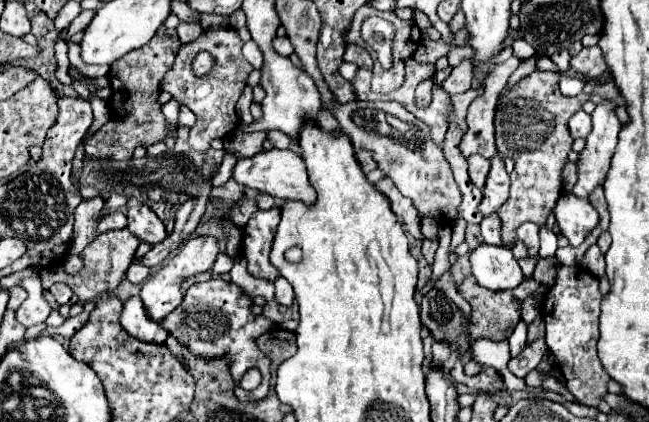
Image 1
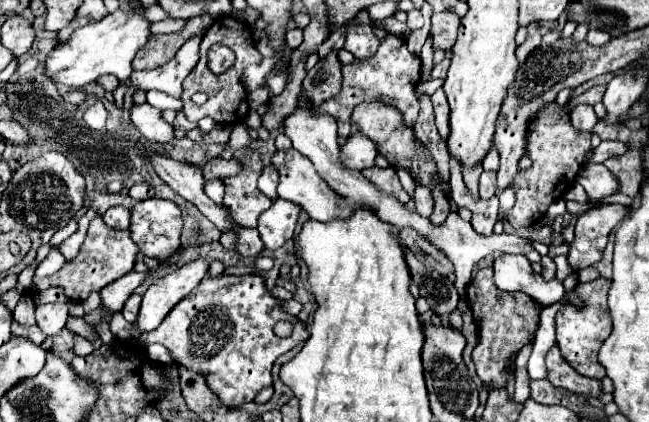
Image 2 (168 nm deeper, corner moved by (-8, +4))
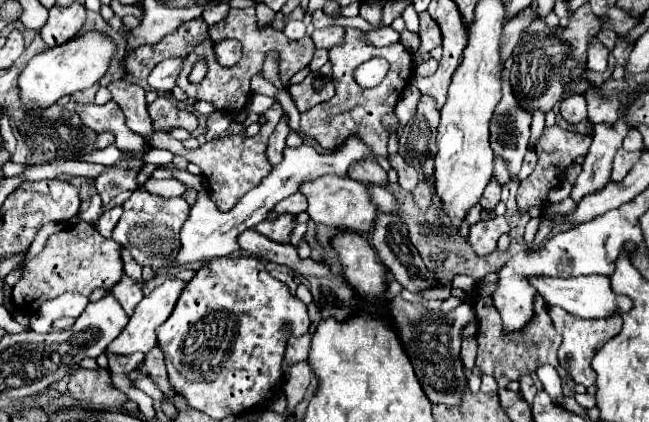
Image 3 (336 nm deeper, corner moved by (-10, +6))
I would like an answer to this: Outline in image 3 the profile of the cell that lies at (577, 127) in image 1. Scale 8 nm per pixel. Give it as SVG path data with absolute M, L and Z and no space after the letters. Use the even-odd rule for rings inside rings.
M571 96L565 98L561 102L561 116L569 122L569 124L579 124L583 120L587 120L587 102L583 96Z

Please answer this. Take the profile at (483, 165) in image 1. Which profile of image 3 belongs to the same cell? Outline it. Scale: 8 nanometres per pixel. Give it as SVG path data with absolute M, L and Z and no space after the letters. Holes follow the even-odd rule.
M491 180L481 196L481 206L493 210L493 206L499 202L499 198L501 198L501 186L495 180Z

